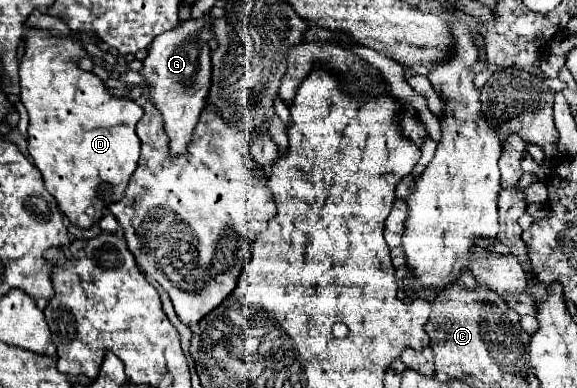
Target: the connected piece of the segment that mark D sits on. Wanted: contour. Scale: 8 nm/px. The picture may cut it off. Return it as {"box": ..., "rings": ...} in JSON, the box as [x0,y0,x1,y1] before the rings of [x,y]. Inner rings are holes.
{"box":[20,29,144,229],"rings":[[[30,29],[26,35],[26,49],[20,59],[20,101],[30,115],[28,153],[36,169],[42,173],[44,187],[56,199],[60,213],[72,225],[78,229],[90,229],[104,217],[110,203],[124,197],[124,189],[140,157],[136,123],[144,111],[134,101],[108,95],[104,83],[94,73],[78,67],[82,57],[86,57],[86,51],[68,35],[52,37],[50,31]]]}

